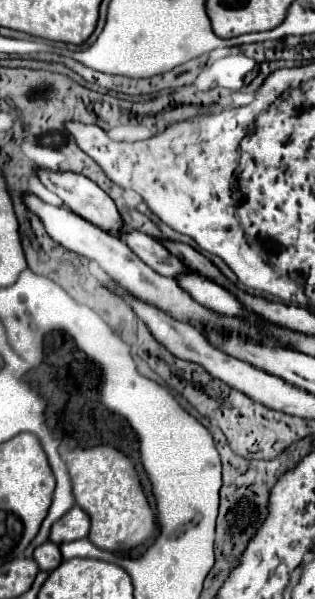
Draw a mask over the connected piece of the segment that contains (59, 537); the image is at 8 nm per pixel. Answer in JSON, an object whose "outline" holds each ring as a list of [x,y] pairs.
{"outline":[[[74,506],[68,514],[64,514],[50,532],[50,540],[54,544],[66,544],[80,538],[86,538],[90,532],[90,516],[80,508]]]}

